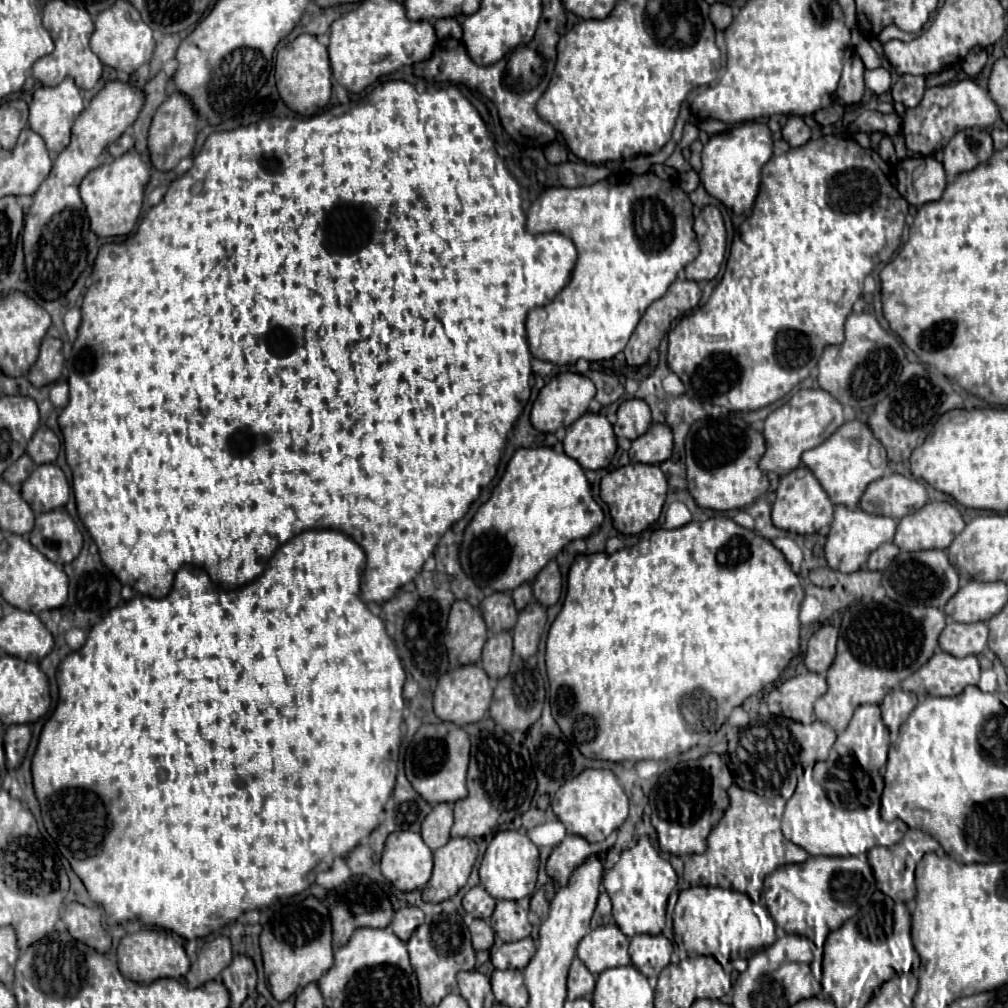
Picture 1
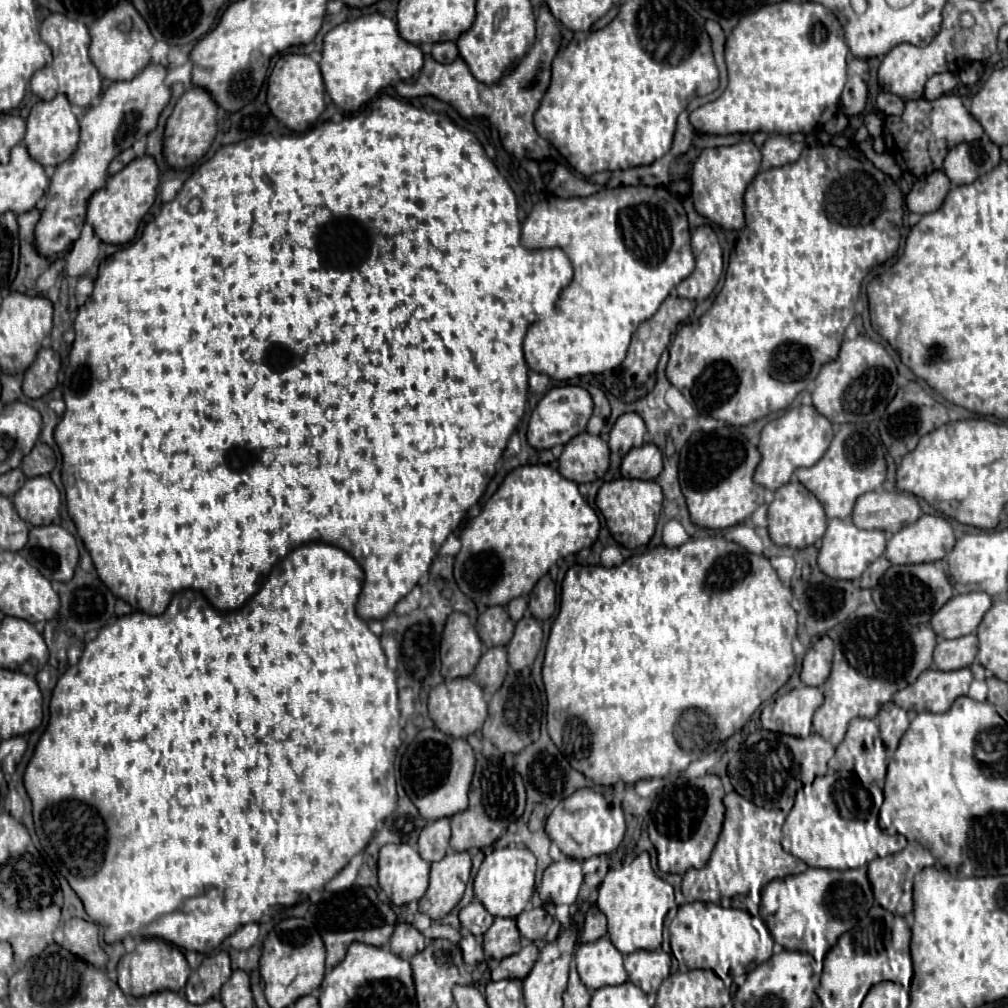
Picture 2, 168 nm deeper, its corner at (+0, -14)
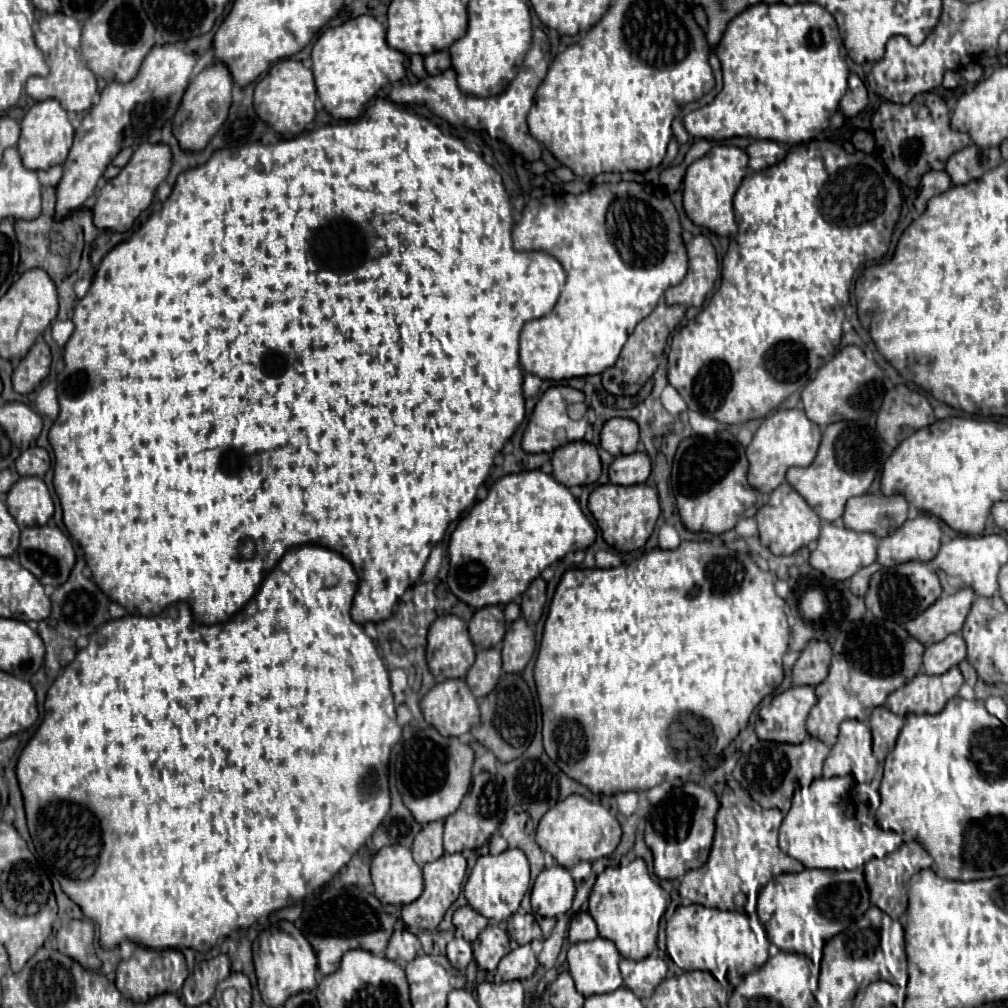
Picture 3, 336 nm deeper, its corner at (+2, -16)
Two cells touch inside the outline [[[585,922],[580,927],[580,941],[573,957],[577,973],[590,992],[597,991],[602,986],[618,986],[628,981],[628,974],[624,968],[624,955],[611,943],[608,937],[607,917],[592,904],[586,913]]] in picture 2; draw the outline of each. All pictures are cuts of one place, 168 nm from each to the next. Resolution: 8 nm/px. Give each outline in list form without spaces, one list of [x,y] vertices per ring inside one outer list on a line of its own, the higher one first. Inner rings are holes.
[[[592,904],[589,912],[586,913],[585,922],[580,927],[580,941],[582,943],[597,942],[603,937],[608,937],[607,917],[599,910],[599,907]]]
[[[609,937],[592,943],[579,942],[573,964],[590,992],[597,991],[602,986],[618,986],[628,981],[624,955],[611,943]]]

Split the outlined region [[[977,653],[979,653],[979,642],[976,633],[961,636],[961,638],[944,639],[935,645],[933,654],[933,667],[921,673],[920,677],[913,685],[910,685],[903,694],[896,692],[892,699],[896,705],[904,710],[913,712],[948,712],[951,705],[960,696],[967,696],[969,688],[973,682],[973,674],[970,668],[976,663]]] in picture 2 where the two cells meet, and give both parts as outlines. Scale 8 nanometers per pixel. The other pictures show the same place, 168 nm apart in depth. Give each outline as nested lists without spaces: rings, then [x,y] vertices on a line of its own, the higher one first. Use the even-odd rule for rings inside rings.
[[[976,633],[961,638],[940,640],[935,645],[933,666],[942,671],[967,668],[977,662],[977,653],[979,653],[979,642]]]
[[[933,666],[921,673],[903,694],[896,692],[892,702],[916,713],[948,712],[957,698],[967,696],[973,679],[970,668],[942,671]]]

